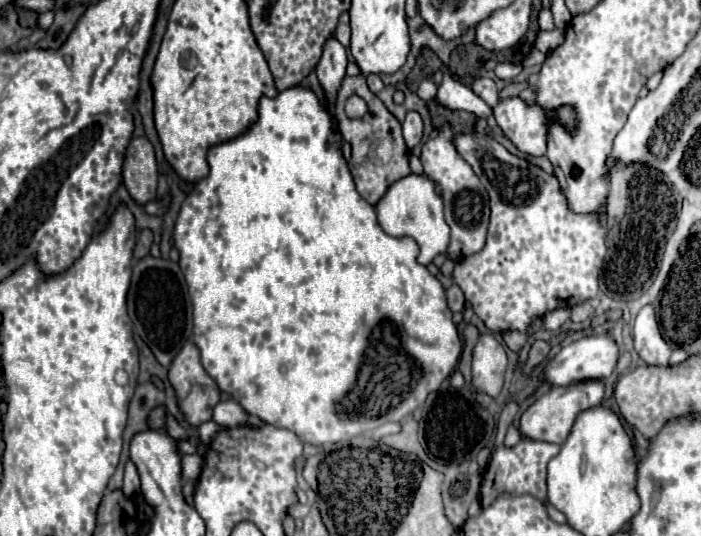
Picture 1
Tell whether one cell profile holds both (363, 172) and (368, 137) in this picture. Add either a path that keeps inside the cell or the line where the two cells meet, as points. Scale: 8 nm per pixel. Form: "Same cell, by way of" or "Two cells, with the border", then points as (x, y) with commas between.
Same cell, by way of (369, 161)

